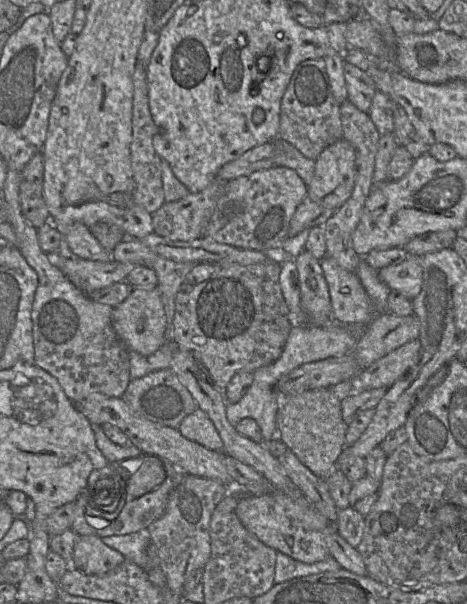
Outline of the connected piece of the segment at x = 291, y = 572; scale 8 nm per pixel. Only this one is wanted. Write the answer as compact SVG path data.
M277 552L274 582L275 584L280 584L294 578L336 571L341 568L342 566L332 556L315 563L303 563Z

